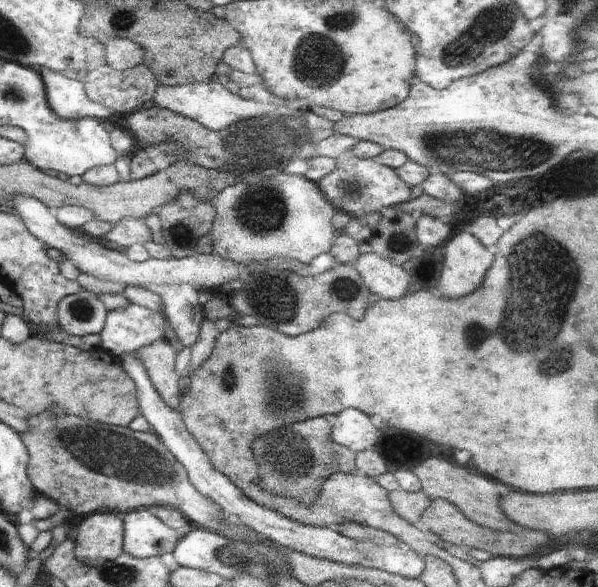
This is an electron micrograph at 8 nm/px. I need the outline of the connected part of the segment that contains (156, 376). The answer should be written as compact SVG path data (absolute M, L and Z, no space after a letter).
M161 338L149 345L140 347L134 353L141 360L147 370L151 383L159 392L162 400L170 408L180 410L181 391L175 372L175 357L178 350L173 348L165 338Z

